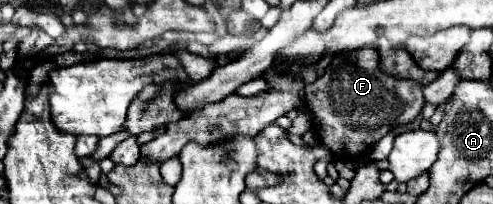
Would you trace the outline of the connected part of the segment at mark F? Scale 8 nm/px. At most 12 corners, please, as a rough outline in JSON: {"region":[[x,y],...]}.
{"region":[[378,50],[334,56],[306,88],[332,154],[368,152],[426,104]]}

